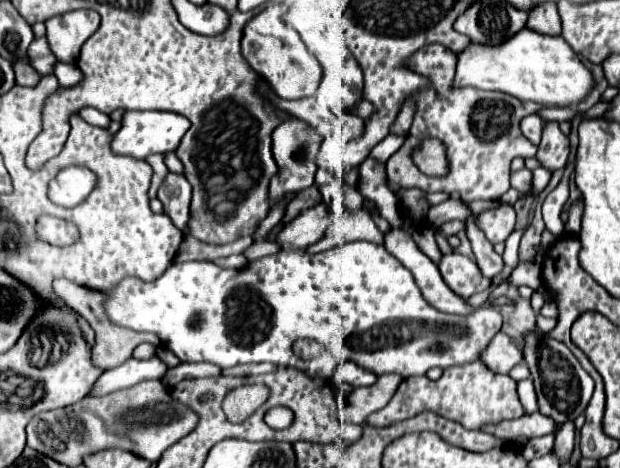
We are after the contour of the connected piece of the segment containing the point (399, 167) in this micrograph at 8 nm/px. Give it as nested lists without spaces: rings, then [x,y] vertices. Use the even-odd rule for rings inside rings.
[[[427,45],[419,49],[409,63],[411,69],[423,73],[431,79],[429,87],[413,93],[417,101],[417,113],[407,139],[399,151],[395,151],[387,161],[387,177],[395,187],[419,187],[423,191],[445,191],[449,195],[461,197],[463,201],[493,199],[499,201],[503,193],[509,191],[509,165],[515,157],[535,157],[537,145],[527,141],[519,131],[519,121],[543,109],[543,105],[515,101],[507,93],[483,93],[473,87],[453,89],[451,81],[455,75],[455,53],[443,45]],[[425,139],[439,139],[447,149],[449,173],[445,177],[425,177],[415,161],[413,151]]]

